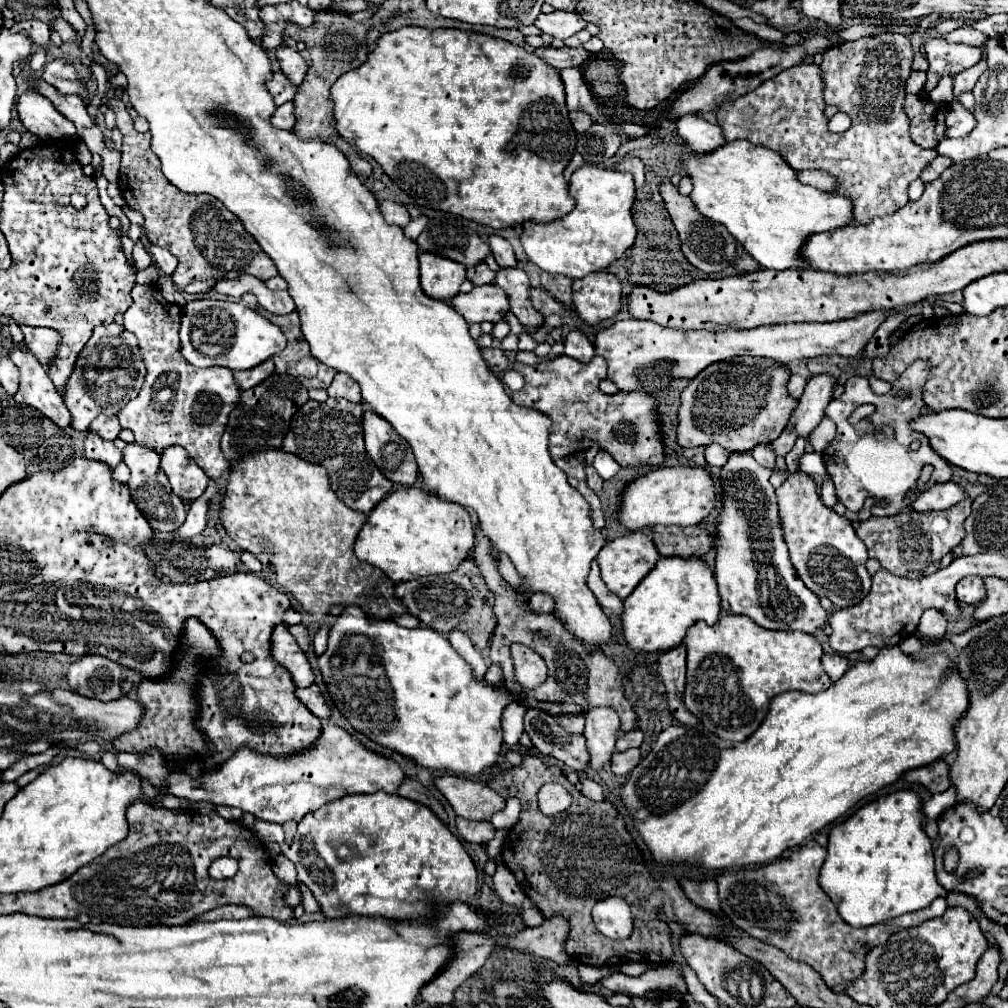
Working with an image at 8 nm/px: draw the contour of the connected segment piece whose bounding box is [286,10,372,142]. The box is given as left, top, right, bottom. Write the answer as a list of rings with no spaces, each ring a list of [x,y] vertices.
[[[322,10],[314,14],[314,24],[310,28],[298,28],[298,24],[288,24],[286,36],[292,36],[296,42],[306,42],[308,46],[308,72],[304,82],[298,86],[298,94],[294,98],[298,124],[294,134],[298,138],[320,138],[334,142],[338,138],[336,120],[334,120],[334,104],[330,98],[332,84],[352,68],[358,68],[366,62],[370,54],[370,46],[366,44],[366,32],[372,28],[372,20],[354,22],[346,12],[338,10]]]

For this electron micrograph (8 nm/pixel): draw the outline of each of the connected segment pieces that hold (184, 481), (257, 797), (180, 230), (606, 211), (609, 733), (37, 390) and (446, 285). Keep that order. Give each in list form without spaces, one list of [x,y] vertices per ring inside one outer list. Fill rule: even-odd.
[[[170,446],[162,450],[160,468],[168,476],[174,494],[178,494],[182,500],[194,502],[206,492],[206,472],[202,472],[202,468],[194,464],[190,454],[182,450],[181,446]]]
[[[322,720],[322,732],[320,732],[318,740],[302,752],[288,754],[288,756],[272,756],[272,754],[260,754],[252,748],[240,748],[218,770],[204,772],[198,778],[192,778],[192,776],[182,774],[182,772],[172,772],[166,778],[166,792],[170,796],[186,798],[190,802],[208,800],[216,806],[236,806],[244,812],[250,812],[258,820],[284,824],[286,820],[298,820],[300,822],[308,812],[314,812],[322,804],[328,804],[328,802],[338,800],[338,798],[348,796],[348,794],[372,794],[378,790],[394,794],[398,790],[398,786],[402,784],[402,780],[404,780],[404,774],[394,760],[384,758],[384,756],[364,748],[342,726],[338,726],[330,720]]]
[[[116,92],[112,100],[108,100],[108,108],[114,110],[116,116],[116,128],[122,132],[122,162],[120,162],[120,180],[118,180],[118,186],[126,198],[126,204],[138,212],[144,214],[144,230],[146,230],[146,236],[150,240],[150,244],[156,244],[156,246],[162,246],[166,250],[170,250],[176,258],[178,258],[178,268],[174,270],[172,274],[172,282],[182,290],[182,292],[188,292],[188,294],[204,294],[208,290],[212,290],[212,286],[218,282],[218,280],[228,280],[228,278],[238,278],[242,276],[244,272],[246,274],[252,274],[256,276],[258,280],[268,280],[268,278],[274,278],[278,276],[278,270],[274,266],[274,262],[262,252],[262,248],[258,246],[258,242],[246,234],[242,222],[238,222],[234,218],[234,214],[230,210],[224,208],[224,204],[210,196],[210,194],[186,194],[186,192],[180,192],[176,186],[172,186],[164,174],[160,172],[160,164],[158,164],[158,156],[150,150],[150,134],[140,134],[134,130],[134,124],[132,124],[132,118],[128,116],[128,110],[126,106],[122,104],[120,100],[120,94]],[[194,282],[202,282],[202,284],[208,284],[208,288],[194,288]]]
[[[584,164],[570,178],[570,196],[576,200],[576,208],[570,214],[550,224],[522,225],[520,240],[528,260],[550,274],[564,274],[568,278],[606,270],[634,244],[636,224],[630,212],[634,194],[636,188],[630,174]]]
[[[590,708],[584,712],[586,728],[584,736],[588,740],[590,768],[600,770],[610,762],[615,741],[620,734],[620,718],[612,708]]]
[[[14,348],[10,358],[20,368],[20,374],[22,374],[20,388],[14,400],[24,406],[32,406],[40,410],[54,424],[58,424],[60,428],[66,428],[70,424],[70,412],[62,396],[54,388],[46,368],[38,362],[38,358],[28,350],[20,350],[20,348]]]
[[[430,252],[420,254],[420,286],[436,300],[450,300],[460,292],[460,284],[466,280],[466,268],[454,260],[434,256]]]

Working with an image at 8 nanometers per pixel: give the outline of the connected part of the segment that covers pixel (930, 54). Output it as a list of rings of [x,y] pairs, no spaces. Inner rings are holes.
[[[930,38],[924,42],[926,58],[930,62],[924,91],[936,88],[942,76],[954,78],[958,72],[978,64],[982,60],[982,48],[972,48],[966,44],[950,44],[944,38]]]

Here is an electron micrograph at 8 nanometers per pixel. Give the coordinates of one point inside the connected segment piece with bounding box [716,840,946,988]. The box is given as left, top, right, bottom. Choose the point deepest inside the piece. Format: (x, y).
(781, 904)

